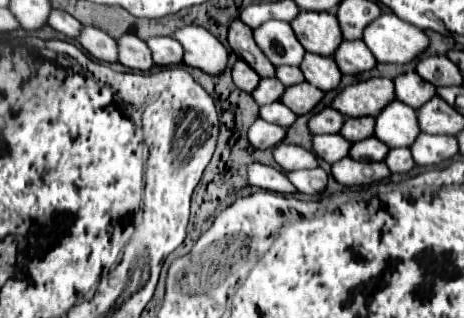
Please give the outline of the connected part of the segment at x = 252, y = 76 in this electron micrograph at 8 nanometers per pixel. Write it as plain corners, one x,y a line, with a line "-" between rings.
237,60
233,64
233,84
245,92
253,92
253,88
259,84
259,76
253,68
249,68
249,64
245,64
243,60

